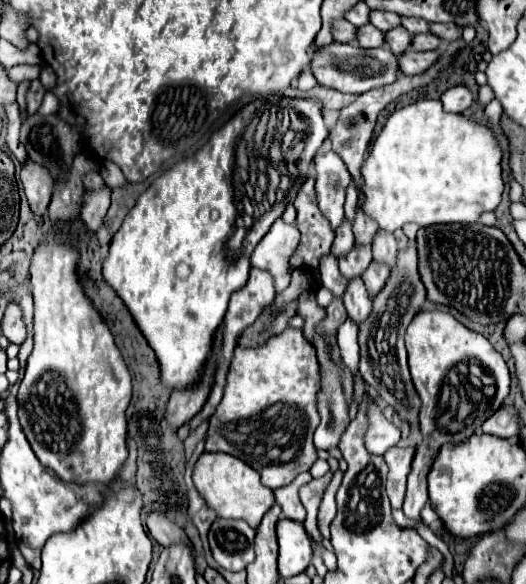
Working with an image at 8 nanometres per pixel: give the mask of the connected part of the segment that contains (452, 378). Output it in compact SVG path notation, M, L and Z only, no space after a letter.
M441 310L419 312L405 334L409 352L409 368L415 390L421 398L421 444L415 448L415 458L407 478L407 496L403 512L419 520L421 508L427 504L427 474L435 462L439 448L447 442L463 442L501 408L509 394L509 368L501 354L489 344L483 334L463 326L455 316Z

